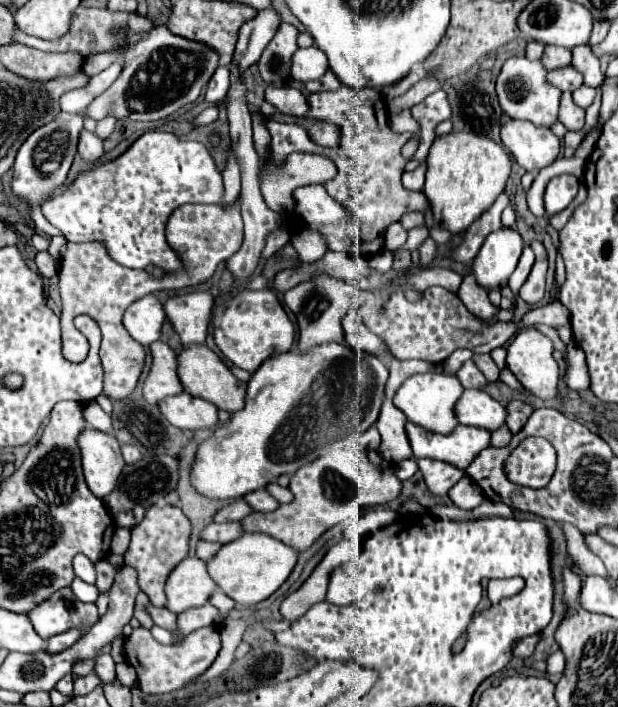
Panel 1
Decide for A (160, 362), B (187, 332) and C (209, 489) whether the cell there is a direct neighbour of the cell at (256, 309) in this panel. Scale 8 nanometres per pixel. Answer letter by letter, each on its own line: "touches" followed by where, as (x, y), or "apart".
A: apart
B: touches (211, 319)
C: touches (272, 355)

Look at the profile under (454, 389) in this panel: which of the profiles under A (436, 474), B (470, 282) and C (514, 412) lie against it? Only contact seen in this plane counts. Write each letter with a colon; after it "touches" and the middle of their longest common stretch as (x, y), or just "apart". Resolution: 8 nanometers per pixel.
A: apart
B: apart
C: apart

